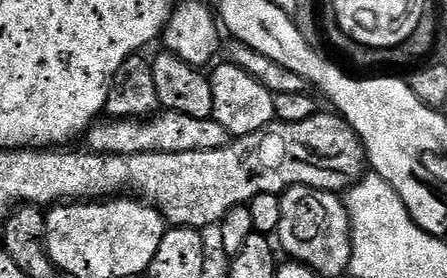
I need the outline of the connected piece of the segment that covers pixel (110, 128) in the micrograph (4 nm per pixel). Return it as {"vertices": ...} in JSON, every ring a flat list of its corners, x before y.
{"vertices":[[159,111,153,117,116,121,99,119,84,134,85,148,92,153,108,155,140,155,141,153,163,153,164,155,180,155,184,151,216,151,229,145,230,134,216,123,213,117,208,119,192,119,192,115,167,113]]}

